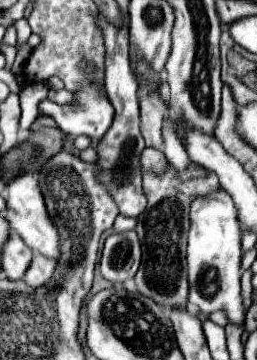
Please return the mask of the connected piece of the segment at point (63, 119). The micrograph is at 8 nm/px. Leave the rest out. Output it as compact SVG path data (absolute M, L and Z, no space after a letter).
M94 83L84 85L74 93L80 105L56 105L52 101L42 101L40 111L54 117L58 127L73 136L86 135L92 139L102 139L106 129L110 129L114 119L114 107L110 101L98 95Z

